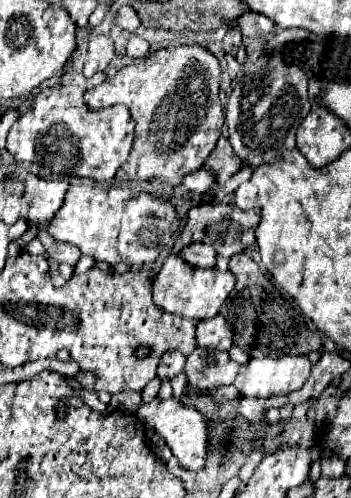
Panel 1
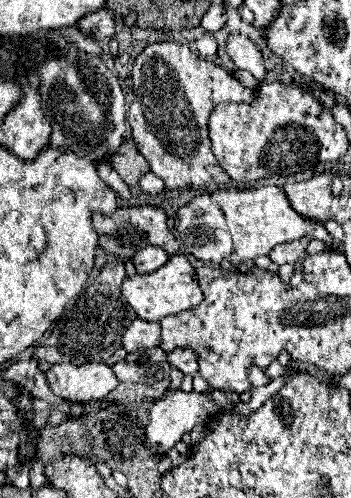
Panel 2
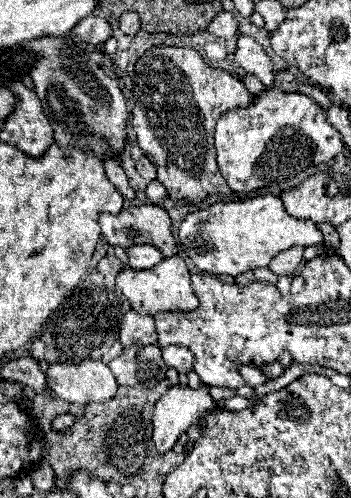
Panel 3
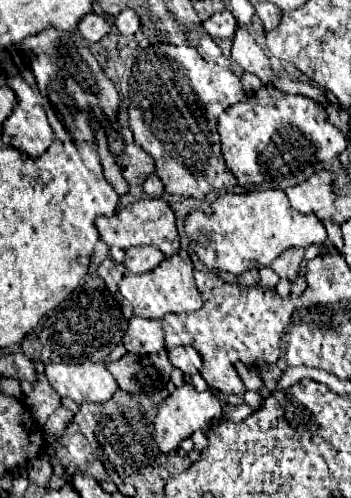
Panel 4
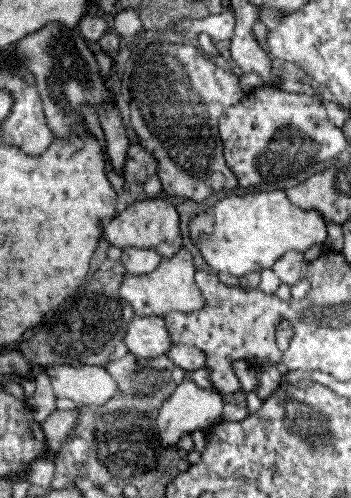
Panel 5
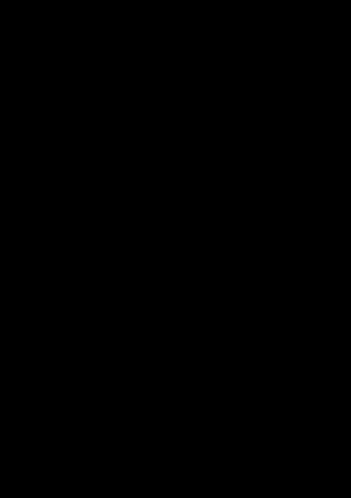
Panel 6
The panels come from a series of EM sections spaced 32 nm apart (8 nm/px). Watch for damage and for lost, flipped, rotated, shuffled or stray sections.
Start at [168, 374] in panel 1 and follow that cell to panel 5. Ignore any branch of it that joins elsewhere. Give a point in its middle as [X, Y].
[189, 359]

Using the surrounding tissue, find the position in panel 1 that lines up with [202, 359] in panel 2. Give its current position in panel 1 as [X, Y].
[150, 363]

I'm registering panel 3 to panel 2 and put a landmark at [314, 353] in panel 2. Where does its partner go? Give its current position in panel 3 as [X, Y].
[321, 351]

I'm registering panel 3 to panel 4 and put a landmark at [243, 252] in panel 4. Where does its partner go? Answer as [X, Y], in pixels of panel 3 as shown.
[240, 258]

